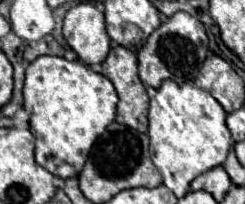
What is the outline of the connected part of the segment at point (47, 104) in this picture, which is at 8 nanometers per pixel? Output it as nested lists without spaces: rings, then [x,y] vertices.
[[[39,56],[27,68],[23,94],[25,94],[25,112],[31,118],[29,126],[35,136],[37,164],[59,178],[77,176],[81,172],[83,164],[87,162],[89,150],[95,144],[95,140],[99,138],[99,134],[103,134],[103,130],[115,120],[115,108],[117,108],[119,98],[117,98],[113,84],[103,74],[93,72],[87,64],[83,64],[79,60],[69,62],[59,56]]]

